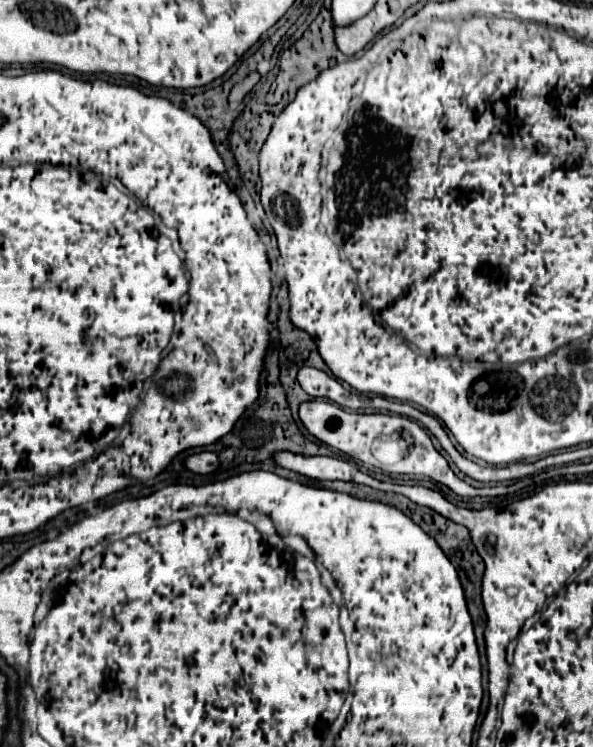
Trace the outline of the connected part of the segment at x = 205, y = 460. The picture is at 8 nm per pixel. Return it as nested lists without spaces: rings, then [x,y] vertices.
[[[202,451],[202,453],[192,453],[184,459],[184,465],[186,469],[194,471],[194,473],[212,473],[216,467],[218,467],[218,457],[210,451]]]

